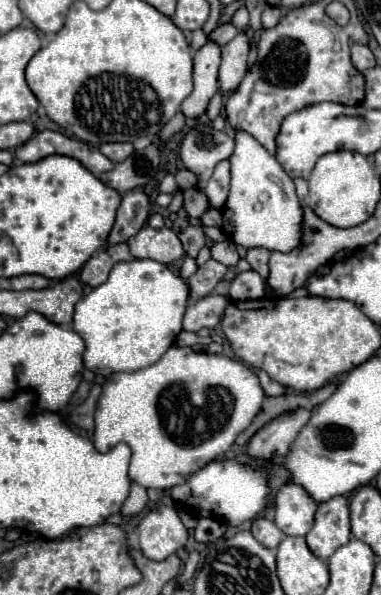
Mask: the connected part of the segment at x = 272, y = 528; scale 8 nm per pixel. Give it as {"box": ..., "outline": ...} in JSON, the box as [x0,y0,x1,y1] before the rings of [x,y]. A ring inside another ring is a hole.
{"box":[252,517,282,549],"outline":[[[258,517],[252,521],[252,535],[268,549],[276,549],[282,541],[282,531],[274,525],[274,521],[268,521],[266,517]]]}

